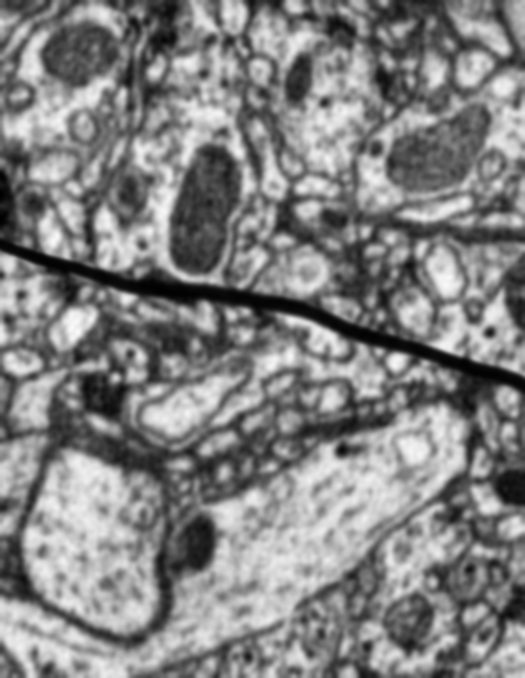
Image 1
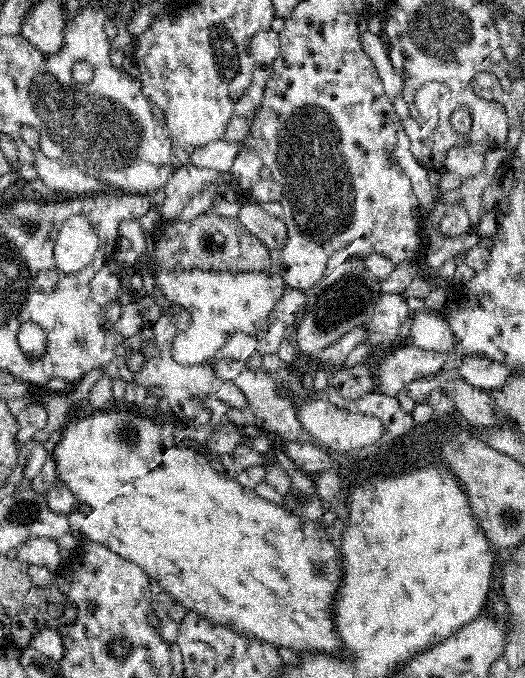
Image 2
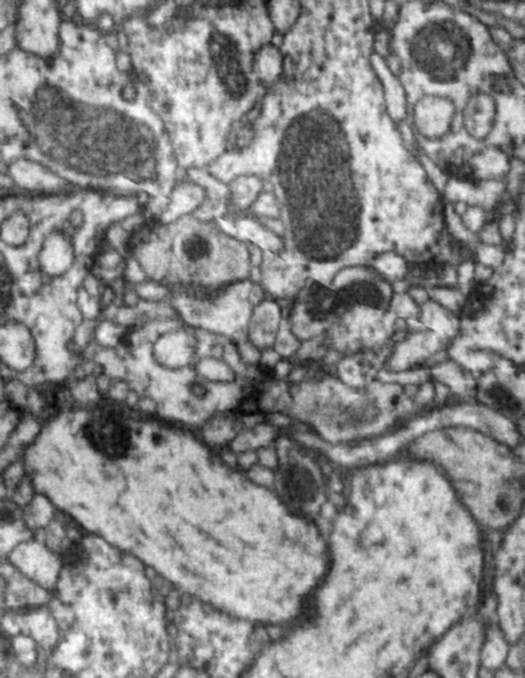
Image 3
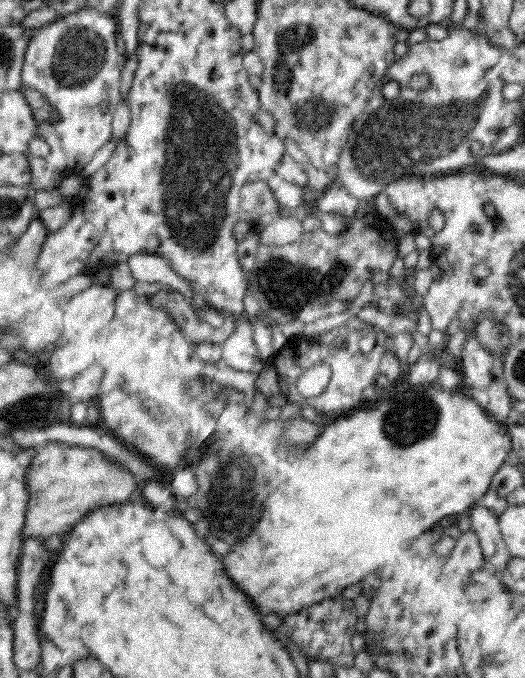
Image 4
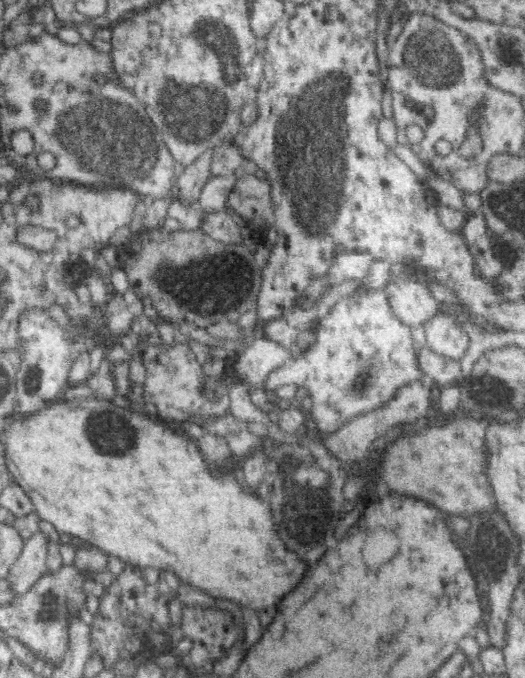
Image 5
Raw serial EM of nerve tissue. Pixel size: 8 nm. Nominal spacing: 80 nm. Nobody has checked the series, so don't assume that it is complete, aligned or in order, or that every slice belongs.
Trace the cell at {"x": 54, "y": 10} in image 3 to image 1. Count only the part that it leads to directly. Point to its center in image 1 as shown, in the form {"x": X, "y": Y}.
{"x": 473, "y": 65}

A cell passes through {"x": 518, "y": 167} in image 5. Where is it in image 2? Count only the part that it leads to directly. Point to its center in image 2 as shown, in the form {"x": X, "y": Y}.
{"x": 462, "y": 161}

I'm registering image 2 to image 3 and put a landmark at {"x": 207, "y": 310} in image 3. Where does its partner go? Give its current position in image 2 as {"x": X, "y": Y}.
{"x": 224, "y": 307}

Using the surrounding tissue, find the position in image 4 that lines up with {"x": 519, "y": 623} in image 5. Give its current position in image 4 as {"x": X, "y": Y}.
{"x": 7, "y": 638}

